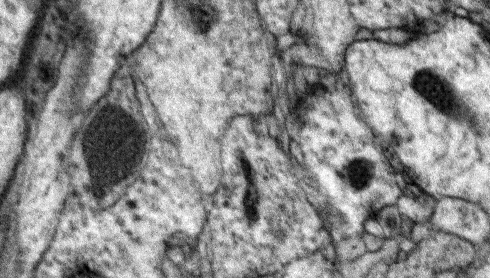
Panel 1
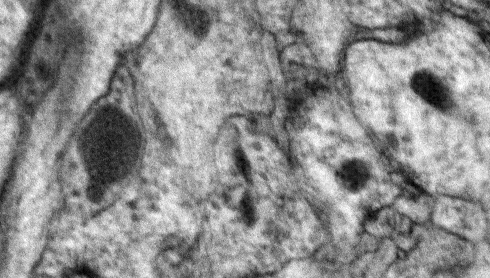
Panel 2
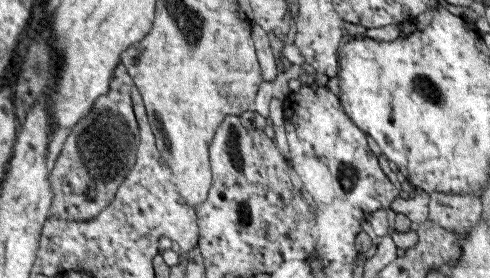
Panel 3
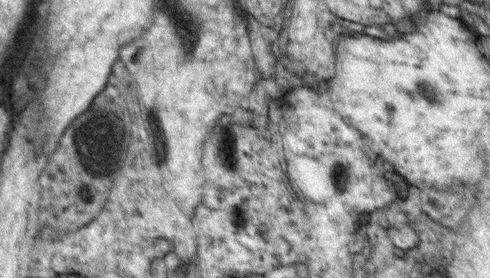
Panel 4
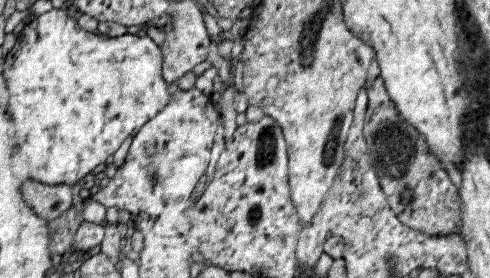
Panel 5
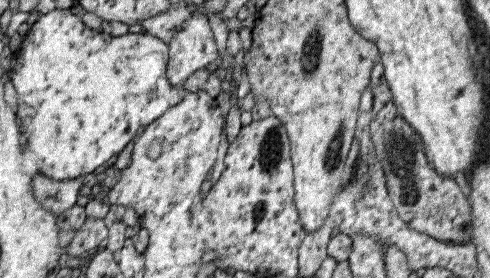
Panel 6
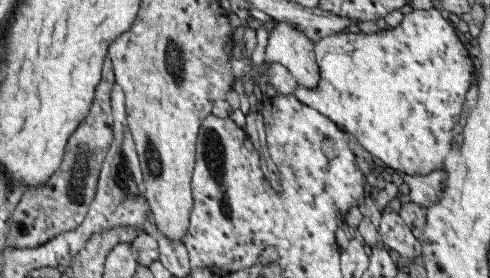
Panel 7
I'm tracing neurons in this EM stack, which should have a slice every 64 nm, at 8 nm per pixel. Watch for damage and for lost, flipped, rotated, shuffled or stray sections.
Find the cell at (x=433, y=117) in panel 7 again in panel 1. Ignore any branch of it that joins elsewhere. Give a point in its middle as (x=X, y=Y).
(x=446, y=103)

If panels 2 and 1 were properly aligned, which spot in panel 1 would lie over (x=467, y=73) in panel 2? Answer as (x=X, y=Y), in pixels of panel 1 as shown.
(x=467, y=73)

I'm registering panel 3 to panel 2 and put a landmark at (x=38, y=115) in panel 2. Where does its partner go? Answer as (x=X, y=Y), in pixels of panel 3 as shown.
(x=38, y=115)

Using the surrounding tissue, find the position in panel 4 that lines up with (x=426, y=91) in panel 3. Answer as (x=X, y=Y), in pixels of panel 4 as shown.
(x=431, y=94)

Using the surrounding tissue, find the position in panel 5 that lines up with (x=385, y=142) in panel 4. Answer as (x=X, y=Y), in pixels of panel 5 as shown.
(x=104, y=141)

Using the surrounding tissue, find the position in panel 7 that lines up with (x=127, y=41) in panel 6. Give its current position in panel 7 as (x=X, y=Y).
(x=362, y=41)

